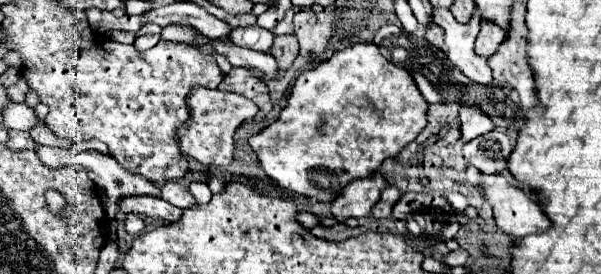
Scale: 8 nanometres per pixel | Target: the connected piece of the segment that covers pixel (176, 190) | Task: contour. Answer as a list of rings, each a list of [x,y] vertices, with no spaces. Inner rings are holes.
[[[178,181],[164,183],[164,185],[160,187],[160,197],[166,199],[166,201],[170,201],[172,205],[182,207],[182,209],[192,207],[192,205],[196,203],[194,197],[192,197],[192,193],[190,193],[182,183],[178,183]]]

